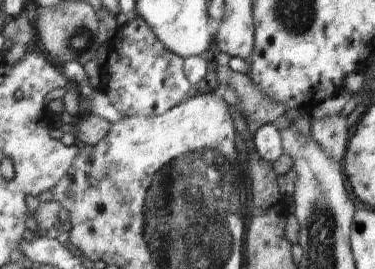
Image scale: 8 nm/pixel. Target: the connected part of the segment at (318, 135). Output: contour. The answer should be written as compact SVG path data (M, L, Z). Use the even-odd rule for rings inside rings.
M339 114L311 120L310 136L333 162L340 164L343 162L349 140L346 119Z

